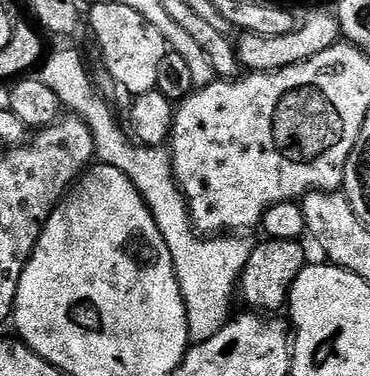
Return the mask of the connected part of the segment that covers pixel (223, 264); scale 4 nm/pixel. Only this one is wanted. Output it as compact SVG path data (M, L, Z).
M63 49L49 57L40 68L40 80L57 95L68 112L81 117L90 128L98 162L121 170L150 207L150 213L173 259L174 273L181 287L186 305L188 342L196 344L211 339L231 317L228 307L254 249L252 242L241 238L244 237L241 235L202 239L191 224L187 201L175 184L170 152L162 146L147 146L125 137L110 107L97 93L79 52Z

